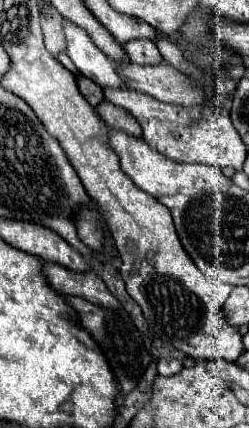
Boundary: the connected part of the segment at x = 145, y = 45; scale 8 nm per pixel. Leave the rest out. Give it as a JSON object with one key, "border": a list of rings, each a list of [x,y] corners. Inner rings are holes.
{"border":[[[133,39],[133,41],[127,41],[123,45],[123,51],[127,53],[129,61],[139,63],[139,65],[143,65],[143,63],[145,65],[157,65],[157,63],[163,61],[159,49],[149,39]]]}

